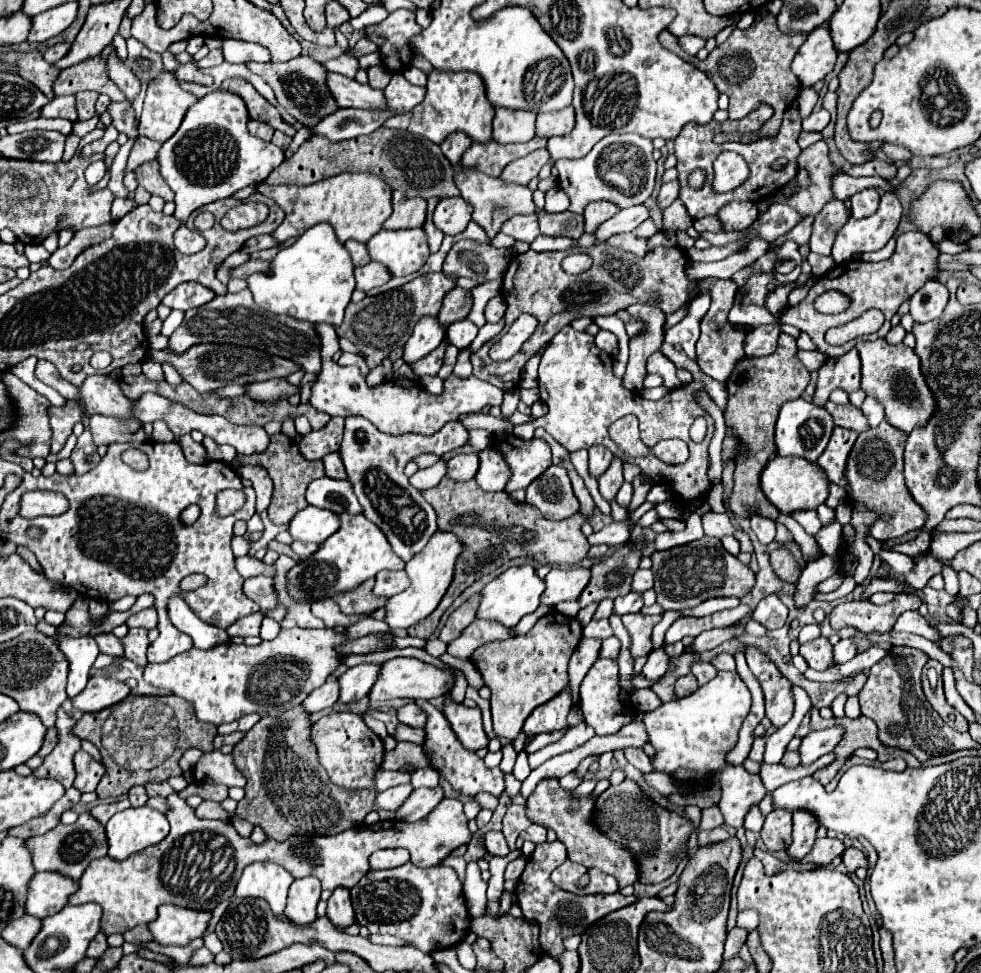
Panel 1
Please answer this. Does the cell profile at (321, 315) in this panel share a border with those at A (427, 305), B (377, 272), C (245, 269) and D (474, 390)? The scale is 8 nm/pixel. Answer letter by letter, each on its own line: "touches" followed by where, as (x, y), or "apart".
A: touches (344, 316)
B: touches (354, 278)
C: touches (261, 272)
D: touches (326, 323)

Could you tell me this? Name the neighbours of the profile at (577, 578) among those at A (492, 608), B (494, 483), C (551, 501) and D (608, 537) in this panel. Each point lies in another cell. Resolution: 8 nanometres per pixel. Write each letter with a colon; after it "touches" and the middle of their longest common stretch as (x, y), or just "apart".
A: touches (542, 592)
B: apart
C: apart
D: apart

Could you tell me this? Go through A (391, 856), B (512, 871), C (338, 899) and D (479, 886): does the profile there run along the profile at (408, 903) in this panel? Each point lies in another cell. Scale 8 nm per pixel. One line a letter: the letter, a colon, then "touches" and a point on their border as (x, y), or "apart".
A: touches (391, 868)
B: apart
C: touches (352, 905)
D: touches (466, 899)

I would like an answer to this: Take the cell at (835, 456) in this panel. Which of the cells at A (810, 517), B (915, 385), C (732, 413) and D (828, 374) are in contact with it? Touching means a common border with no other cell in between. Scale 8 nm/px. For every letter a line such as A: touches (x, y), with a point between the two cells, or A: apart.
A: apart
B: apart
C: apart
D: apart

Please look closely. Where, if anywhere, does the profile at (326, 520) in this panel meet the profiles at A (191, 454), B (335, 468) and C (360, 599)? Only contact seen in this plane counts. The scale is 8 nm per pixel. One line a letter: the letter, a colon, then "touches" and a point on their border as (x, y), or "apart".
A: apart
B: apart
C: apart

